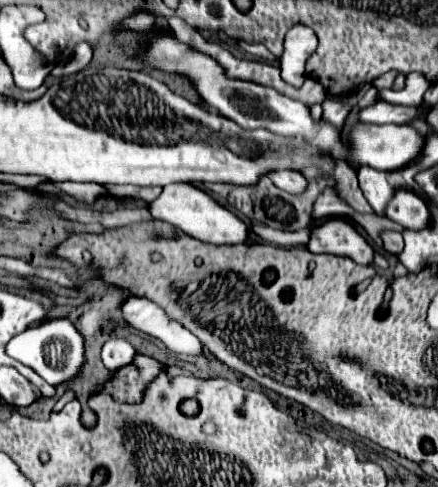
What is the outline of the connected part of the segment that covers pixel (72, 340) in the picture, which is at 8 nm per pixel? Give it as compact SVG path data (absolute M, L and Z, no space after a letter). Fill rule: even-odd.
M47 320L39 326L31 326L29 330L25 330L23 334L17 334L17 338L13 338L7 346L7 354L23 364L27 364L29 368L33 368L43 380L47 380L51 386L59 386L65 382L71 382L73 378L79 376L83 364L85 364L85 338L83 334L77 330L77 326L67 320ZM53 346L63 346L63 354L61 350L53 350Z

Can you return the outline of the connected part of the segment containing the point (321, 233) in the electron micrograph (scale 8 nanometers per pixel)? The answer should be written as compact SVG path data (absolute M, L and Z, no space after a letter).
M330 218L311 232L307 249L314 254L333 254L351 258L357 264L369 265L374 260L374 249L347 221Z

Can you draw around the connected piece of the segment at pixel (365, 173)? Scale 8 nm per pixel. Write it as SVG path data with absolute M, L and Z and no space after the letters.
M361 166L357 172L359 186L371 208L381 216L389 202L389 194L395 192L395 186L387 180L387 172L375 170L371 166Z

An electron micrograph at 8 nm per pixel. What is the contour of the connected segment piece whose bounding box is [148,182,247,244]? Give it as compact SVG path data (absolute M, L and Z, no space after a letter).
M171 183L165 186L161 196L148 205L148 210L151 210L151 214L157 220L169 222L175 228L183 230L187 236L193 236L209 244L239 244L247 240L247 224L243 220L239 220L233 212L217 204L209 194L201 192L199 188L189 183Z

